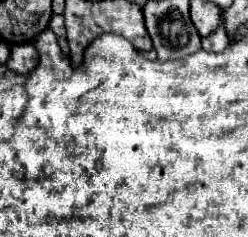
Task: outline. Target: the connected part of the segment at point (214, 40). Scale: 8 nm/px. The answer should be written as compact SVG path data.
M221 18L218 30L212 32L210 36L202 38L202 48L208 52L222 52L228 46L228 42L230 42L230 38L228 38L228 32L224 28L224 20Z

